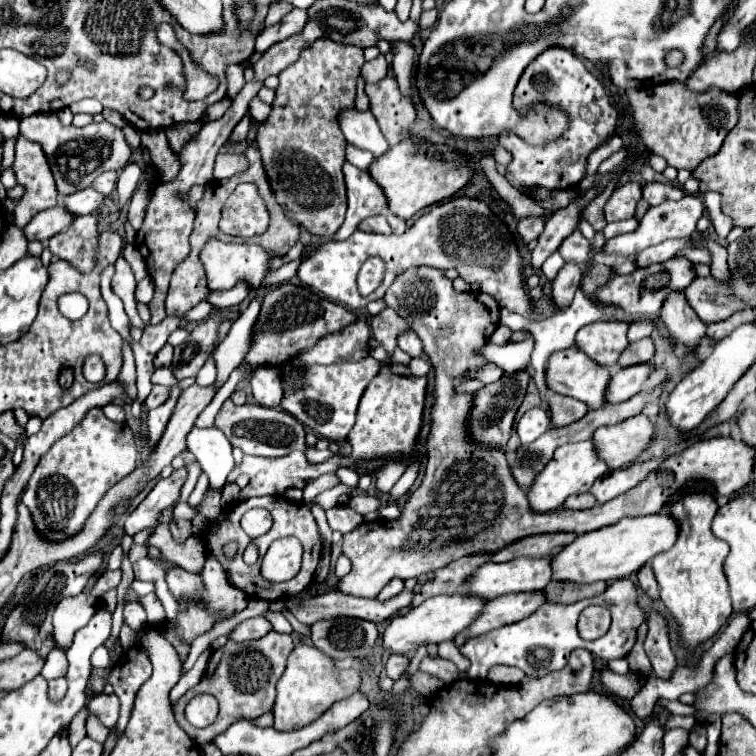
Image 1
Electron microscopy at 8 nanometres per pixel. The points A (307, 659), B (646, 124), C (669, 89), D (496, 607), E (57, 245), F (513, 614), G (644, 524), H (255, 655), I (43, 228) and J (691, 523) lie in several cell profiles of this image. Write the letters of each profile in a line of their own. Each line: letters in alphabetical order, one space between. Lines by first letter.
A
B C
D F
E
G
H
I
J

